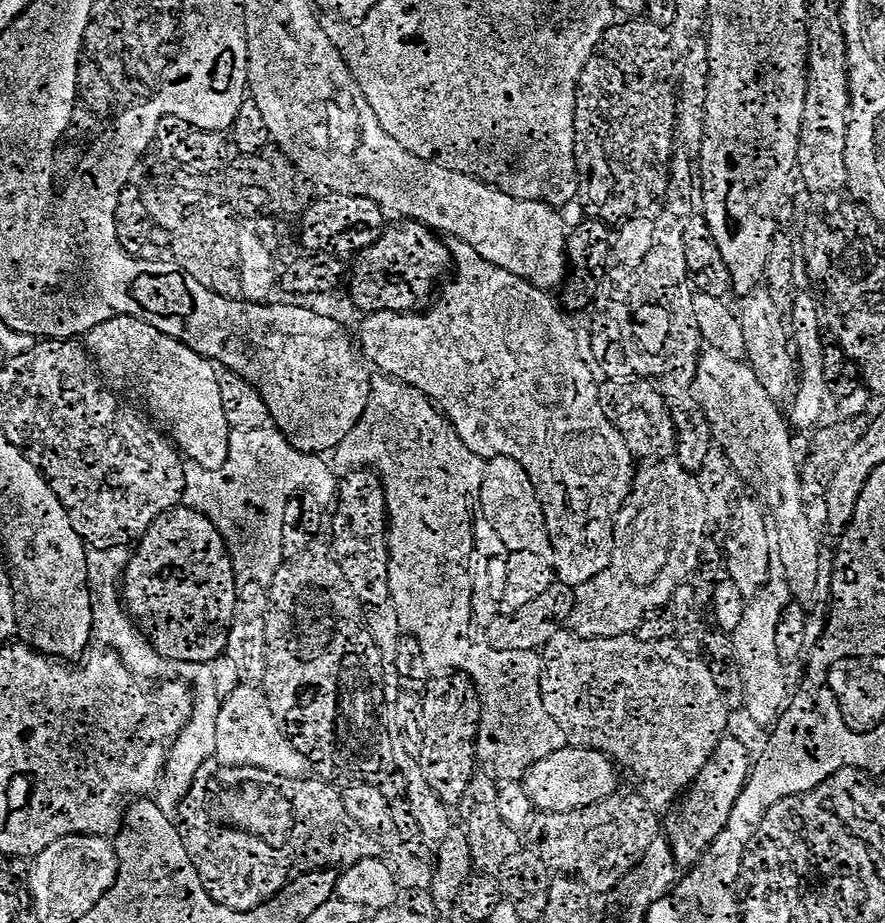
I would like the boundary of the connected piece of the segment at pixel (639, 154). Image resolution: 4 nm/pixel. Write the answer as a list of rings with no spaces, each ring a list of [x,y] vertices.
[[[647,12],[641,13],[639,18],[614,18],[609,24],[605,24],[604,28],[601,28],[600,36],[596,37],[591,52],[588,52],[588,56],[580,65],[580,72],[577,72],[576,80],[572,82],[572,174],[577,189],[578,204],[581,204],[588,211],[585,213],[591,219],[623,222],[630,219],[646,218],[655,221],[656,217],[662,214],[662,206],[666,202],[672,153],[678,147],[678,141],[676,141],[678,120],[672,116],[672,56],[668,56],[670,44],[669,29],[654,24]]]

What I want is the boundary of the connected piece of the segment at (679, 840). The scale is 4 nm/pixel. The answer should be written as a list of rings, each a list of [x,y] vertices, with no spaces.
[[[731,738],[721,740],[710,762],[706,762],[702,774],[698,774],[691,788],[683,793],[679,803],[667,813],[668,820],[666,816],[662,832],[668,837],[668,844],[676,859],[677,869],[691,868],[718,838],[718,834],[726,830],[730,822],[730,814],[734,810],[734,802],[738,802],[746,786],[753,763],[753,757],[748,757],[748,748],[742,741],[731,740]]]

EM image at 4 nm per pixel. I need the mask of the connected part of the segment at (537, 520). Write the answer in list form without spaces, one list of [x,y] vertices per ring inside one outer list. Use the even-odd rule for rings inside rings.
[[[495,456],[484,465],[482,490],[480,491],[482,520],[489,529],[493,528],[495,539],[501,540],[509,553],[529,551],[539,558],[551,561],[552,539],[546,526],[544,511],[530,474],[514,458]]]

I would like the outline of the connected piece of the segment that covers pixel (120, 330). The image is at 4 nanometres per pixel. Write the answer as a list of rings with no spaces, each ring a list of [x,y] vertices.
[[[115,316],[94,326],[86,337],[86,347],[89,355],[96,352],[117,383],[141,392],[152,406],[152,413],[166,422],[163,430],[173,445],[189,461],[192,459],[195,467],[218,470],[224,465],[230,427],[222,410],[215,363],[138,316]]]

